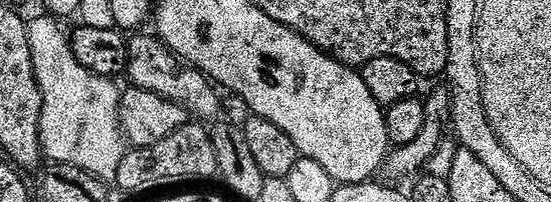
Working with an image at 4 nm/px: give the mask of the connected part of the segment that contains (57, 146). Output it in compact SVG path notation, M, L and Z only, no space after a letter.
M31 18L28 23L34 76L38 79L38 88L42 90L42 150L45 158L55 163L71 163L100 180L113 181L124 154L122 130L118 128L119 88L114 88L115 84L111 80L84 69L70 48L67 32L65 35L53 18L45 18Z

